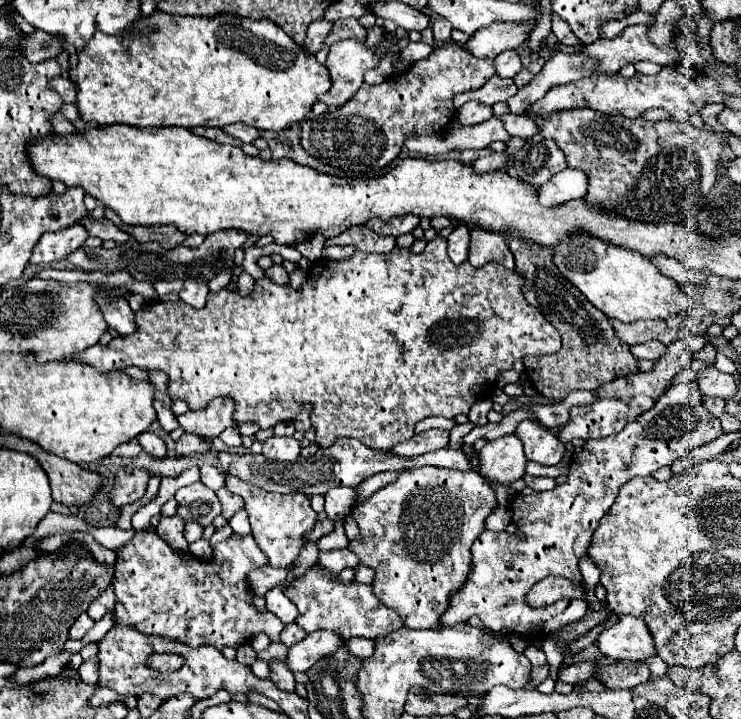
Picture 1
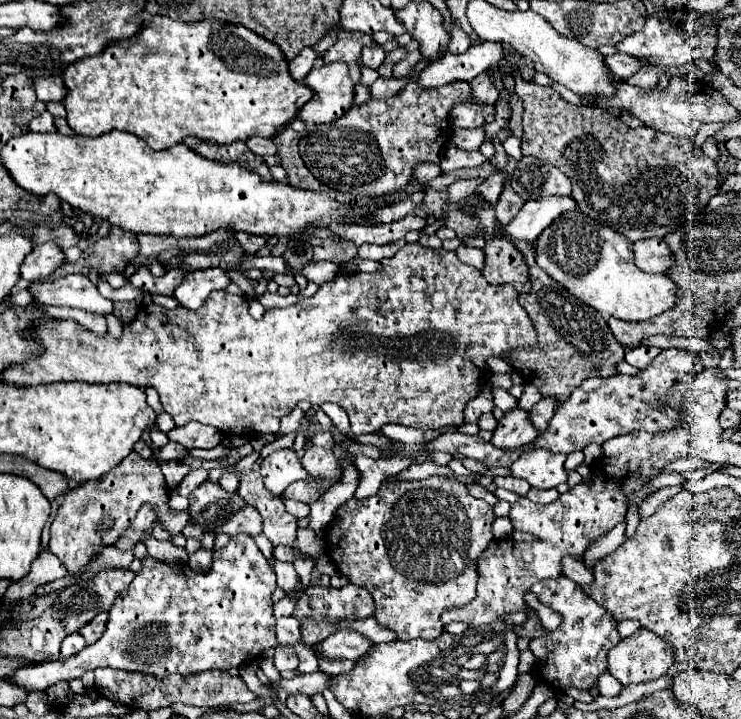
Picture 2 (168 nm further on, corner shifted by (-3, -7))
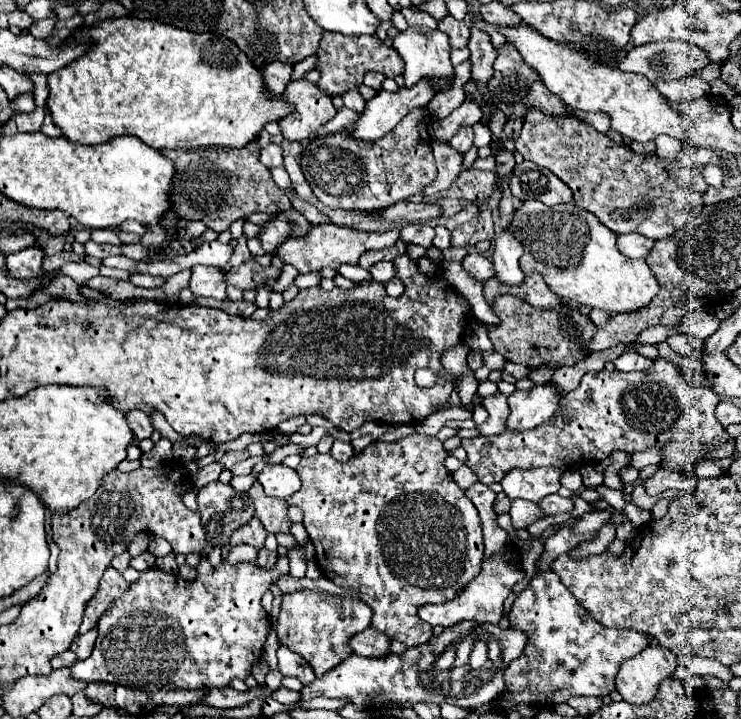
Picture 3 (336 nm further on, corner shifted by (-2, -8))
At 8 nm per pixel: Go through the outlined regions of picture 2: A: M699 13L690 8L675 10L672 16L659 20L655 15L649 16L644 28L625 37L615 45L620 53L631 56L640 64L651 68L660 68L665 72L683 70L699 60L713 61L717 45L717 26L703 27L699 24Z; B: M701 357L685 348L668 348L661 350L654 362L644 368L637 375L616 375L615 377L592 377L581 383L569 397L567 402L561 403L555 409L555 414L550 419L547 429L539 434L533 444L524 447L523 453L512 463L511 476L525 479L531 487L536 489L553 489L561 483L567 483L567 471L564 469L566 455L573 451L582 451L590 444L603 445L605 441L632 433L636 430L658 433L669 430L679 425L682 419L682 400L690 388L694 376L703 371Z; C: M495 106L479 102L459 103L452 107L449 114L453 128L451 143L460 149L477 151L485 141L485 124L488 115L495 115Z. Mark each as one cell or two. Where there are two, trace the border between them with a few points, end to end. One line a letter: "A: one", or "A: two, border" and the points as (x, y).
A: one
B: two, border (524, 450), (540, 446), (552, 452), (565, 455)
C: two, border (482, 126), (477, 125), (469, 128), (454, 127)

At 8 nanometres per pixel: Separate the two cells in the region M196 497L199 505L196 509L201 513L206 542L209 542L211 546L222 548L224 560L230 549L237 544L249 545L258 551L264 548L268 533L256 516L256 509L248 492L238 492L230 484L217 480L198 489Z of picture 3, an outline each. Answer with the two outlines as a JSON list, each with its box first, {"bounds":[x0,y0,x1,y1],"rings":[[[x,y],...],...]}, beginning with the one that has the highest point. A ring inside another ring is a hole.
[{"bounds":[196,480,256,548],"rings":[[[219,480],[210,482],[207,486],[198,489],[196,497],[199,505],[196,509],[201,513],[201,523],[205,532],[206,542],[209,542],[214,547],[222,548],[222,546],[227,545],[230,542],[231,535],[239,528],[246,526],[256,515],[255,506],[248,492],[238,492],[230,484],[221,483]]]},{"bounds":[222,515,267,560],"rings":[[[255,515],[246,526],[239,528],[239,530],[236,530],[231,535],[230,542],[227,545],[222,546],[222,557],[225,560],[230,549],[233,546],[237,546],[237,544],[249,545],[259,551],[261,548],[264,548],[264,542],[267,536],[267,530],[265,530],[265,527]]]}]

